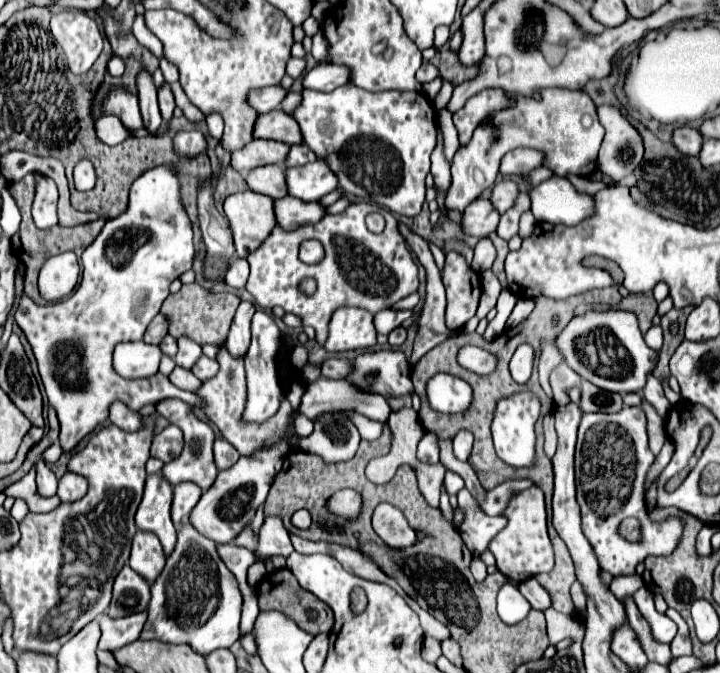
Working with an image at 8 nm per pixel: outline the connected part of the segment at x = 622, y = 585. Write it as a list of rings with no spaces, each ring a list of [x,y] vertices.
[[[618,576],[612,580],[610,584],[610,592],[620,600],[624,602],[628,596],[632,596],[638,588],[642,586],[642,578],[640,576]]]

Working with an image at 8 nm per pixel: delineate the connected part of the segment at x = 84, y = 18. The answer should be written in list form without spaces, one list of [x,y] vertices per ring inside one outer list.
[[[64,10],[54,14],[50,20],[50,32],[60,44],[68,68],[74,74],[88,72],[102,52],[102,32],[86,12]]]

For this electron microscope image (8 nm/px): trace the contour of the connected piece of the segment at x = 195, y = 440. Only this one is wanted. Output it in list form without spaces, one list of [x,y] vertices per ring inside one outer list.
[[[166,400],[166,402],[162,402],[162,404],[160,404],[160,414],[162,414],[168,422],[176,424],[176,426],[184,432],[184,450],[182,450],[182,454],[180,454],[176,460],[168,462],[168,464],[162,468],[162,476],[164,476],[172,486],[176,486],[176,484],[180,484],[180,482],[194,482],[194,484],[198,484],[202,490],[208,490],[210,484],[214,482],[216,474],[218,474],[216,464],[214,464],[214,460],[212,460],[212,442],[214,442],[214,432],[212,432],[212,428],[210,428],[204,420],[198,420],[198,416],[192,412],[192,406],[188,406],[188,404],[182,402],[182,400]]]

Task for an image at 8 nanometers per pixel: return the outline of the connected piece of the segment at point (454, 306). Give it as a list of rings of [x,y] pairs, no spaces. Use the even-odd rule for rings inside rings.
[[[456,252],[446,254],[442,282],[446,286],[446,296],[448,296],[448,308],[446,308],[448,328],[452,332],[458,332],[476,314],[478,308],[478,298],[474,304],[472,270],[460,254]]]

